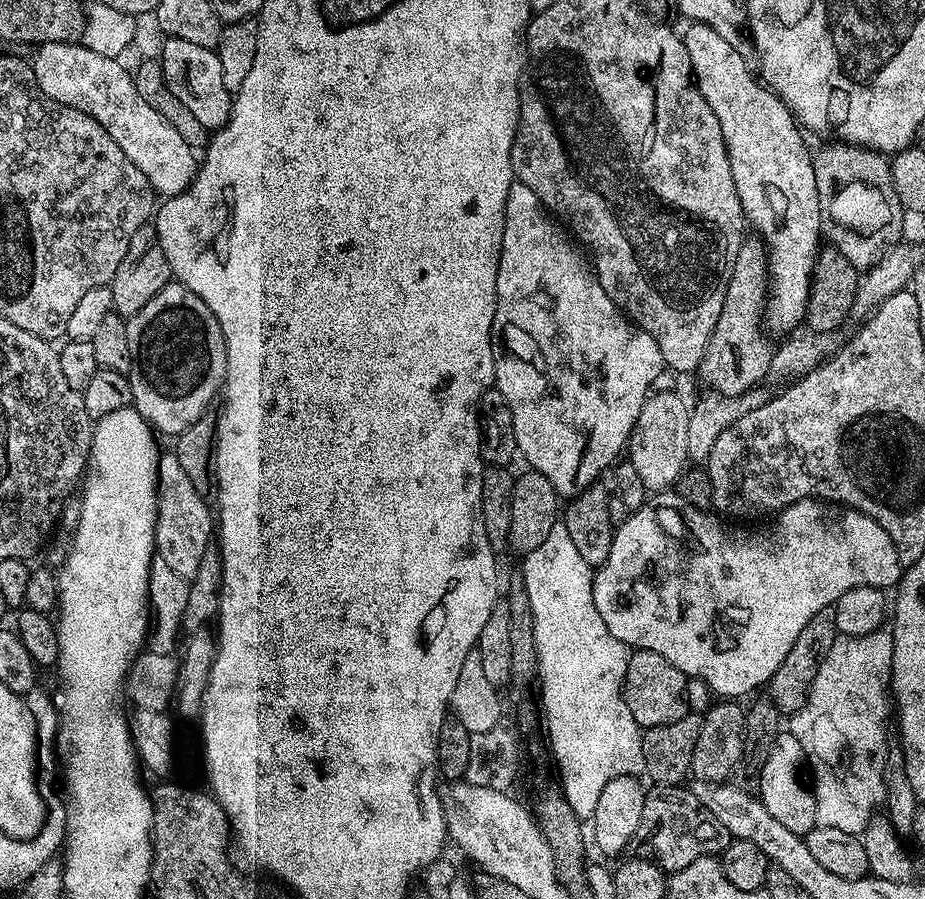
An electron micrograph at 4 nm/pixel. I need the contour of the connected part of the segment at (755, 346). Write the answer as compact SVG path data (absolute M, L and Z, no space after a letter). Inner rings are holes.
M746 238L738 246L738 258L734 258L734 270L730 274L730 286L726 286L726 298L722 302L722 314L718 314L718 322L714 326L714 334L710 334L710 342L706 346L706 354L698 369L698 377L705 389L723 396L740 396L744 392L757 387L767 372L773 371L772 357L774 344L764 337L765 304L768 301L768 249L760 238Z

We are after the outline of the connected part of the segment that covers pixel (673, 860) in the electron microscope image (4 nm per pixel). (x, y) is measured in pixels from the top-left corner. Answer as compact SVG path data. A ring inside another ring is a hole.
M660 786L657 789L656 812L660 815L660 841L656 844L654 856L665 873L671 874L682 870L692 862L698 862L700 858L719 857L727 850L734 839L733 836L726 830L726 826L722 826L722 822L718 822L718 818L714 818L714 814L710 814L710 810L701 806L700 797L695 791L687 792L687 787L684 786Z

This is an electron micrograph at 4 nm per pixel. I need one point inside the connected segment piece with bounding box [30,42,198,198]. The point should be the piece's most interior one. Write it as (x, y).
(68, 72)

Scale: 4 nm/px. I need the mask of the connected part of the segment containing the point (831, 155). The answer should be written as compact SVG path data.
M828 142L820 153L812 156L818 202L821 204L823 239L837 248L858 270L867 270L879 262L889 248L901 243L900 231L904 228L906 209L900 204L892 181L892 165L887 155L859 148L857 144Z

